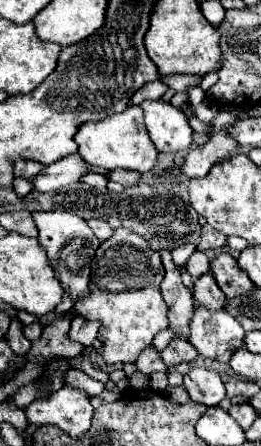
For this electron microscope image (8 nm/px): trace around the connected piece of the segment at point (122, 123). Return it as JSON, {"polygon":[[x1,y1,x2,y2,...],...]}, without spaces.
{"polygon":[[128,107,122,113,114,113,102,121,96,123,84,123,78,133,76,133,76,143,78,143,78,155,90,163,98,165,102,169,132,169,138,173,148,173,156,165,158,151,154,143,148,137,146,125,144,125,144,115,140,107]]}

